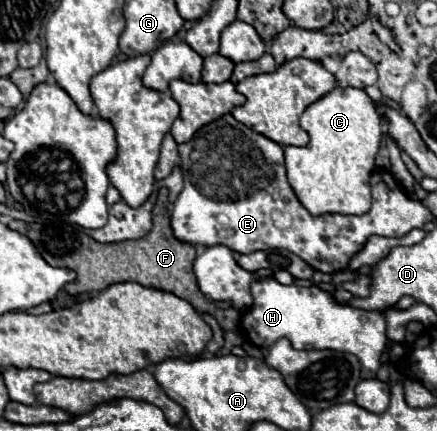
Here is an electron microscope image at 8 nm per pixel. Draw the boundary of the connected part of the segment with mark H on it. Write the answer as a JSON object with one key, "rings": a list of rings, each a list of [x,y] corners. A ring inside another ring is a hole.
{"rings":[[[261,278],[251,282],[249,286],[251,296],[253,296],[253,306],[247,310],[241,318],[241,326],[247,332],[247,338],[259,346],[259,348],[269,348],[277,338],[289,338],[293,348],[297,350],[337,350],[337,352],[351,352],[359,358],[361,362],[361,378],[375,378],[377,368],[379,368],[379,358],[387,346],[387,336],[385,336],[385,318],[381,312],[363,312],[359,308],[353,308],[349,304],[339,304],[335,300],[333,290],[321,290],[319,286],[303,288],[297,284],[283,286],[275,278]]]}

